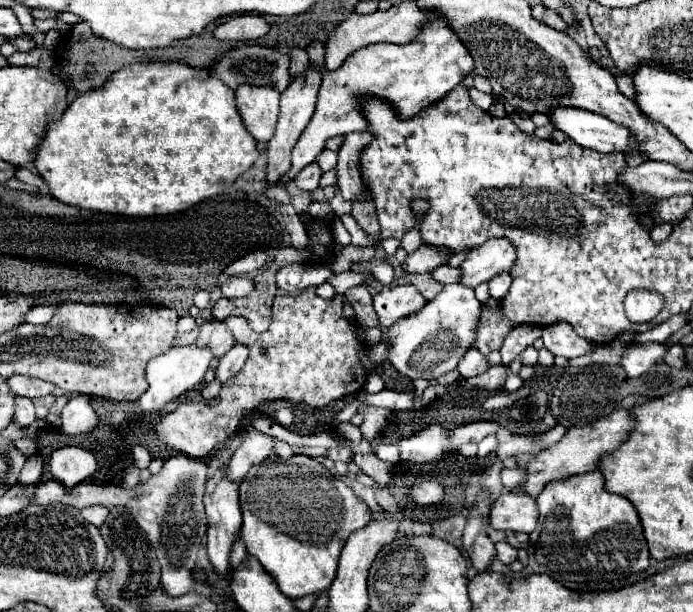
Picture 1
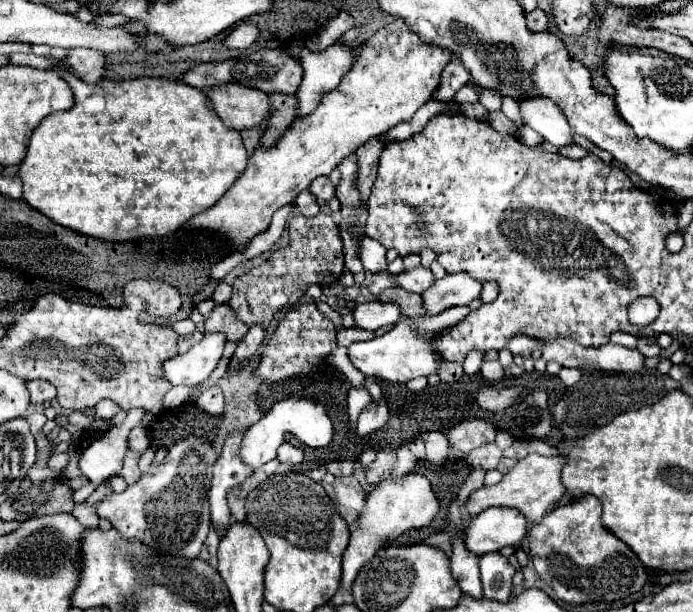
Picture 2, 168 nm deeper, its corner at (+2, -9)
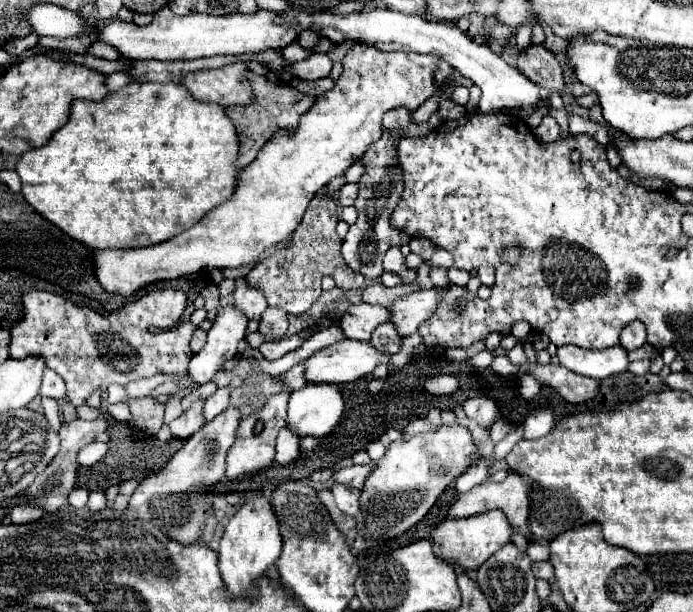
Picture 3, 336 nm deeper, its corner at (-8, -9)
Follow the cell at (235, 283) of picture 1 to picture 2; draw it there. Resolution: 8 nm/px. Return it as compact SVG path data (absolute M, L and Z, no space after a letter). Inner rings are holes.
M220 282L220 284L216 286L216 290L212 292L212 300L214 300L214 302L218 302L218 304L224 304L224 302L228 302L230 294L232 294L232 288L230 288L230 284L226 284L226 282Z

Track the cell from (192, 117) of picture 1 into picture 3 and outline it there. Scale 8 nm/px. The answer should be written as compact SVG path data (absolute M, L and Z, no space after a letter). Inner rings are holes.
M134 82L134 84L120 88L118 92L110 92L108 96L104 96L98 102L74 100L70 104L70 116L68 116L66 126L62 126L58 132L54 132L52 138L44 146L26 152L26 156L22 156L18 160L16 172L22 180L22 194L28 200L28 204L36 212L40 212L48 222L56 224L62 232L66 232L70 238L80 240L94 250L106 250L106 248L116 248L116 250L124 248L126 250L126 248L146 248L146 246L164 242L166 238L172 238L174 234L180 234L182 230L186 230L186 226L192 226L194 222L198 222L198 218L202 218L202 214L210 212L214 206L228 202L236 190L236 178L240 174L240 168L236 166L238 152L240 152L238 128L230 120L230 116L226 114L226 110L222 106L198 102L194 96L190 96L190 92L184 86L154 84L154 82L152 84L136 84Z

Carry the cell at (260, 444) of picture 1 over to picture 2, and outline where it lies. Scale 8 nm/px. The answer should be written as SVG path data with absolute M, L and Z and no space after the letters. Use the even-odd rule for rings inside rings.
M290 396L290 398L284 398L284 400L276 402L262 420L258 420L254 426L250 426L246 430L246 436L244 436L242 448L240 448L242 460L252 470L256 470L262 464L274 460L276 450L284 442L286 434L294 434L300 442L304 442L310 448L324 448L324 446L330 444L334 432L332 432L332 422L330 422L322 404L318 404L314 400L308 400L308 398L302 398L302 396Z

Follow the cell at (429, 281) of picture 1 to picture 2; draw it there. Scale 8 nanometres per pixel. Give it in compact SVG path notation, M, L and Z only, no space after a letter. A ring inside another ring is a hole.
M398 286L394 288L386 288L378 294L378 300L382 302L396 302L402 310L404 316L408 318L416 318L424 312L422 308L422 302L420 302L420 294L414 294L414 292L408 292L408 290L402 290Z

